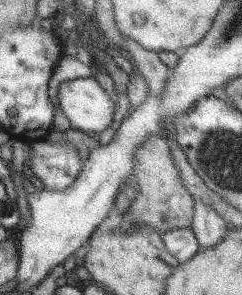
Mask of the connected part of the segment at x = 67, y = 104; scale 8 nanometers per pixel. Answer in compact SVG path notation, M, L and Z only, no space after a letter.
M93 76L64 81L58 96L59 106L79 134L98 135L113 123L113 101Z

